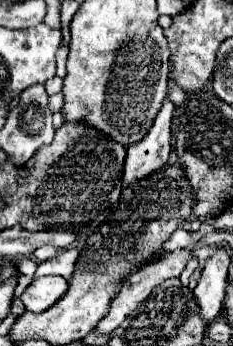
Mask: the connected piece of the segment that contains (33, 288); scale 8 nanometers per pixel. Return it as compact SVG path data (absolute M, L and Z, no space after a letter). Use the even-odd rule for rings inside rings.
M45 275L45 277L37 277L23 293L21 293L21 301L25 311L31 313L43 313L47 311L47 307L53 307L69 289L69 283L59 277L59 275Z

